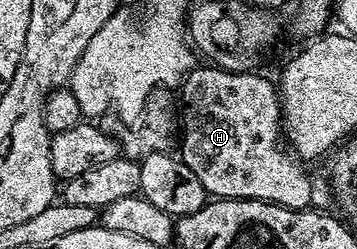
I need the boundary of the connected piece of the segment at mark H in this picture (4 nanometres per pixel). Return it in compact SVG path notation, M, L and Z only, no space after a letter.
M199 65L188 72L177 95L181 104L183 163L193 169L197 181L201 181L208 196L215 199L262 199L264 203L276 203L294 211L310 208L311 179L303 168L306 166L285 146L278 86L251 71L224 71L214 65L203 66L207 67Z

